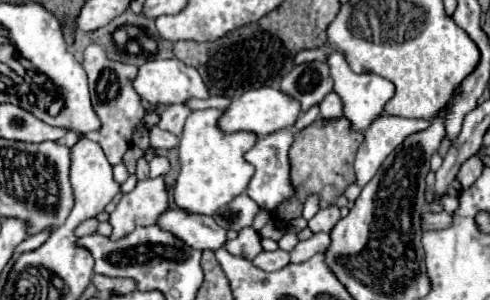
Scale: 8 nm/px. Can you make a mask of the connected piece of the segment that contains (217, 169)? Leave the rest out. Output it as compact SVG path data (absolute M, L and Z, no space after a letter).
M196 109L184 123L184 135L180 139L180 175L174 185L174 203L190 213L214 215L218 207L232 201L238 193L246 189L254 167L244 159L244 153L254 147L254 133L224 133L218 127L222 109Z

